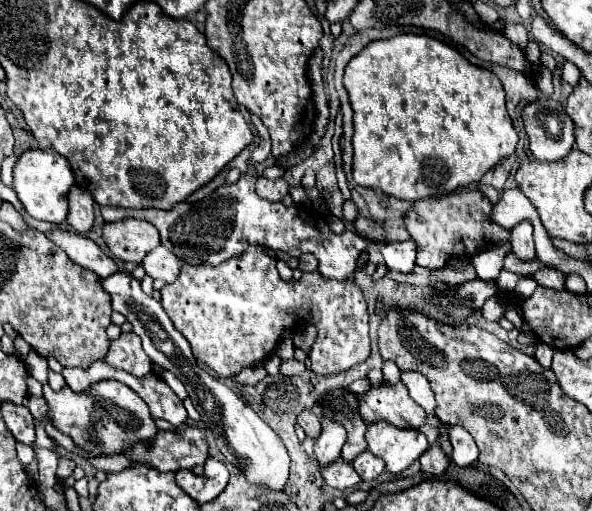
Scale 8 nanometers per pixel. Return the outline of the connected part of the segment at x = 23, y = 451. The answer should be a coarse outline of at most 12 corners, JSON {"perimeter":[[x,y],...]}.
{"perimeter":[[17,442],[18,458],[24,466],[33,461],[35,453],[31,446]]}

